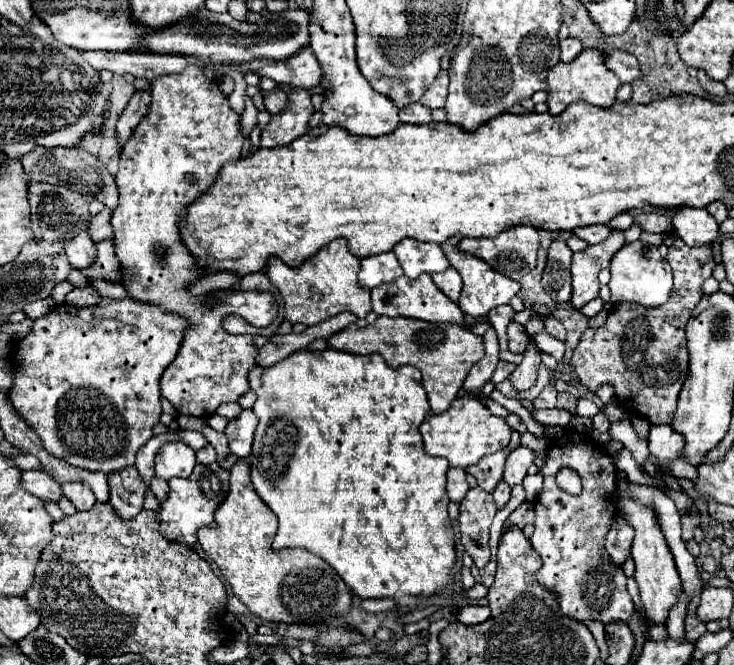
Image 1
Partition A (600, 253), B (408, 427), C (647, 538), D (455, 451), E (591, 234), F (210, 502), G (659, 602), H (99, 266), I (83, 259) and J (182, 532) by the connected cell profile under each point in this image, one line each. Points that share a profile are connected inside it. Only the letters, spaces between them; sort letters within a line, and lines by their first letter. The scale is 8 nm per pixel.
A
B
C G
D
E
F J
H
I

